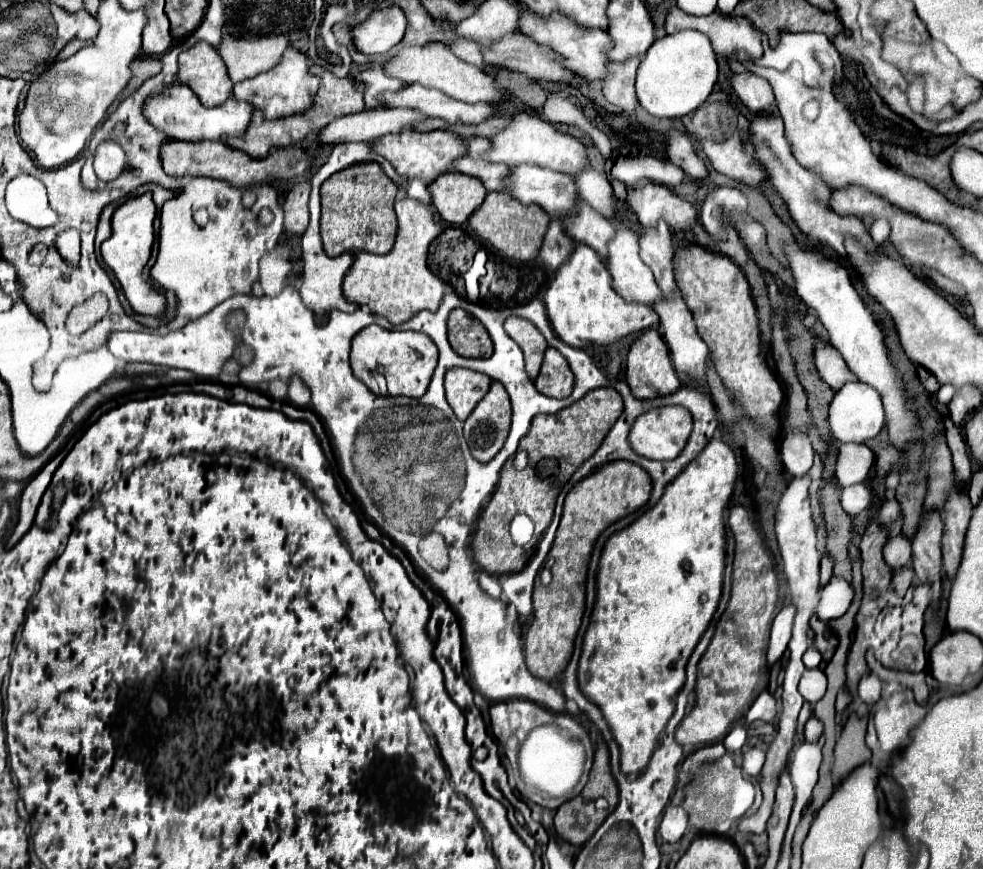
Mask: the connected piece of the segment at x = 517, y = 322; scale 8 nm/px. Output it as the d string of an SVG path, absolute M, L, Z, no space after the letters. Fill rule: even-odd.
M508 317L504 323L504 329L522 347L524 359L526 359L526 371L532 379L536 379L540 373L544 351L548 349L544 335L534 327L532 321L522 317Z

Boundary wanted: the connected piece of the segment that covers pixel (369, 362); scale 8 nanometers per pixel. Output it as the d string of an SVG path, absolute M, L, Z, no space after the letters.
M370 325L362 329L352 341L350 363L354 375L374 393L380 395L380 387L376 383L376 375L384 375L388 383L386 395L406 395L406 397L422 397L430 385L432 373L438 363L438 349L434 341L416 331L390 331L380 325Z

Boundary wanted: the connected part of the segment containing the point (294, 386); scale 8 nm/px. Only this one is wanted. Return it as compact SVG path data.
M292 375L288 381L288 399L290 399L290 403L300 405L300 407L310 403L310 389L298 375Z

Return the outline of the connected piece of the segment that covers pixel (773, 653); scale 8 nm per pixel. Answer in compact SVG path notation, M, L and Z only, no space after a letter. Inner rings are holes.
M786 605L774 617L772 635L770 635L770 649L768 649L768 663L770 665L774 665L774 661L778 661L782 657L782 653L786 651L786 647L788 647L788 641L790 641L790 635L792 635L794 615L796 615L796 607Z

